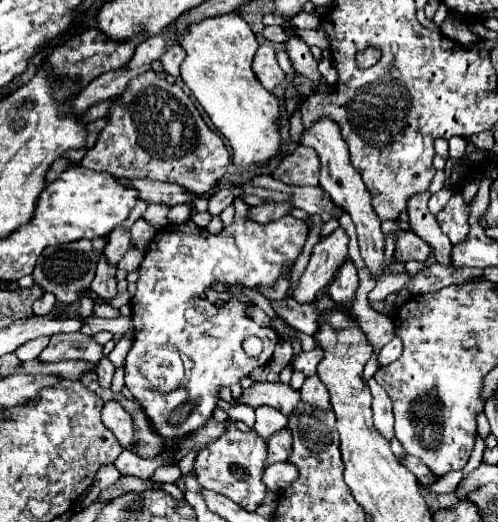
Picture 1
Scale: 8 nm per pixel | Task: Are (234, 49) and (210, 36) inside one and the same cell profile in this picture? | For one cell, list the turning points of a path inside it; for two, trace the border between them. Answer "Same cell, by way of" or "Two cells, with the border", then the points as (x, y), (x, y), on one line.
Same cell, by way of (222, 42)

